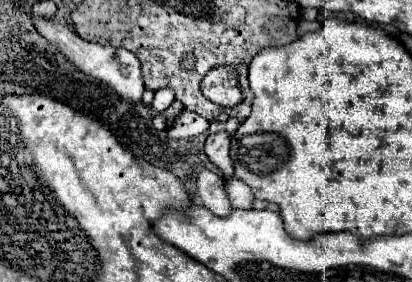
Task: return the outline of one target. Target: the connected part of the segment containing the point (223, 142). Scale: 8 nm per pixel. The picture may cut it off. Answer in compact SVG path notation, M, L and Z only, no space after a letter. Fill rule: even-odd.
M226 130L210 134L206 138L206 144L204 144L206 156L210 158L210 162L214 162L222 170L224 176L230 178L232 172L234 172L234 168L232 168L232 162L230 162L228 150L230 150L230 134Z

